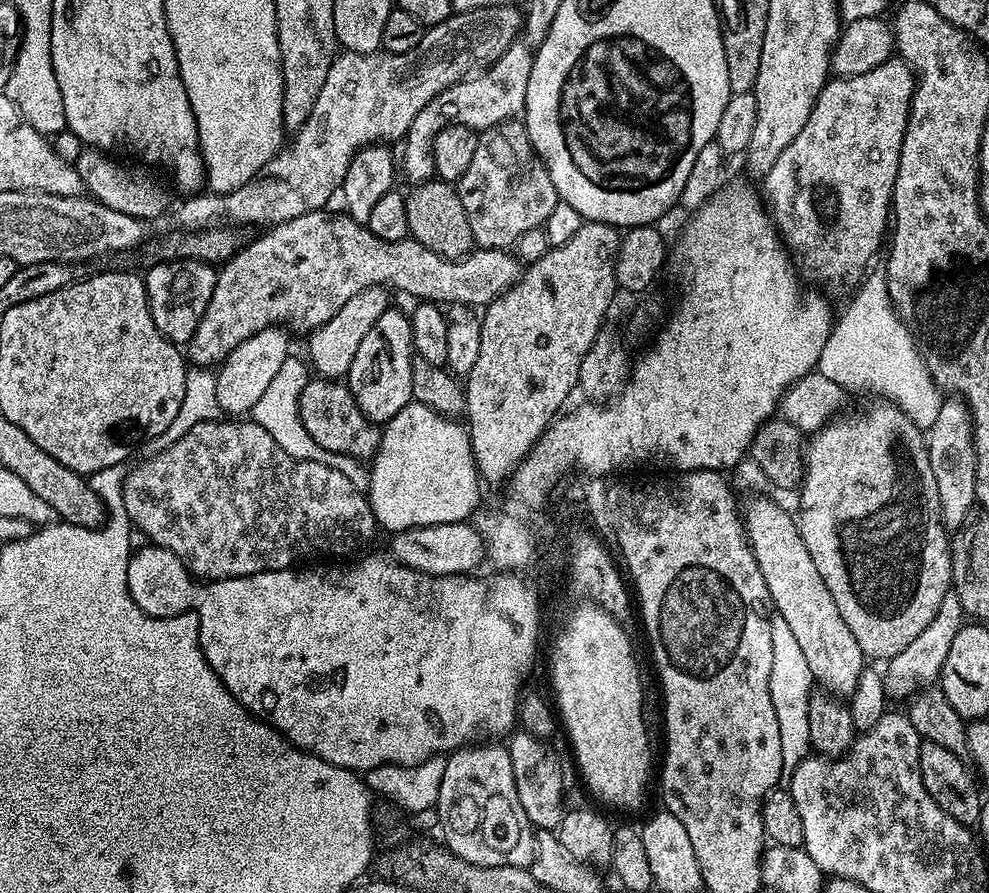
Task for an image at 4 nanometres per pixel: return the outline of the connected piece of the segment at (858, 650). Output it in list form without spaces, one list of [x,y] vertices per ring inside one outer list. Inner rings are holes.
[[[764,494],[757,495],[742,512],[744,533],[748,535],[748,544],[752,548],[754,558],[758,562],[758,570],[762,570],[762,578],[766,578],[766,590],[771,607],[779,619],[790,626],[794,639],[804,655],[804,666],[809,677],[817,680],[819,687],[825,692],[841,698],[850,698],[858,686],[858,678],[864,673],[866,657],[862,646],[850,634],[850,626],[838,614],[838,606],[830,590],[826,590],[826,582],[822,582],[822,574],[814,567],[810,559],[810,550],[806,550],[806,542],[802,542],[799,523],[784,508],[779,508]]]

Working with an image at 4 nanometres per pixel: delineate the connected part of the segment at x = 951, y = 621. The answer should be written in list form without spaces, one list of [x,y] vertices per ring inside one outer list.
[[[949,590],[946,598],[942,598],[942,606],[938,606],[938,614],[934,614],[930,626],[926,626],[926,630],[922,630],[922,634],[918,634],[918,638],[914,638],[914,642],[902,650],[902,654],[894,654],[894,658],[887,661],[885,668],[888,669],[883,669],[882,675],[888,695],[893,701],[907,701],[921,686],[939,681],[946,654],[954,643],[954,634],[958,634],[965,623],[966,613],[962,602],[956,592]]]

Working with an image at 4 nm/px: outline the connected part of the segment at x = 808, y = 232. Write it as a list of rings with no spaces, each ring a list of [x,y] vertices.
[[[899,58],[888,59],[882,62],[880,66],[867,70],[866,74],[858,74],[857,77],[841,76],[829,79],[823,90],[818,94],[818,98],[814,102],[814,110],[810,110],[810,118],[806,118],[806,126],[802,126],[798,138],[794,138],[794,142],[790,142],[790,146],[786,146],[786,150],[782,150],[782,154],[778,154],[778,162],[774,162],[774,166],[767,176],[763,177],[762,184],[768,191],[766,207],[771,215],[772,222],[775,224],[776,231],[782,237],[789,253],[794,257],[799,275],[805,281],[813,280],[814,283],[821,284],[824,288],[855,289],[869,271],[870,265],[868,263],[875,258],[880,243],[882,243],[881,248],[885,243],[886,233],[890,228],[892,191],[894,190],[894,182],[898,178],[898,162],[902,154],[902,138],[906,134],[908,111],[912,105],[912,95],[916,89],[916,81],[917,77],[914,75],[912,67]]]

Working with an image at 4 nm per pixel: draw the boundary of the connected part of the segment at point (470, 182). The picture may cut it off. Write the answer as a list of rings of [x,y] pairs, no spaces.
[[[523,119],[493,123],[491,127],[479,133],[478,150],[474,150],[474,158],[458,182],[458,191],[470,220],[475,247],[508,250],[526,230],[544,227],[558,197],[546,166],[530,142]]]

